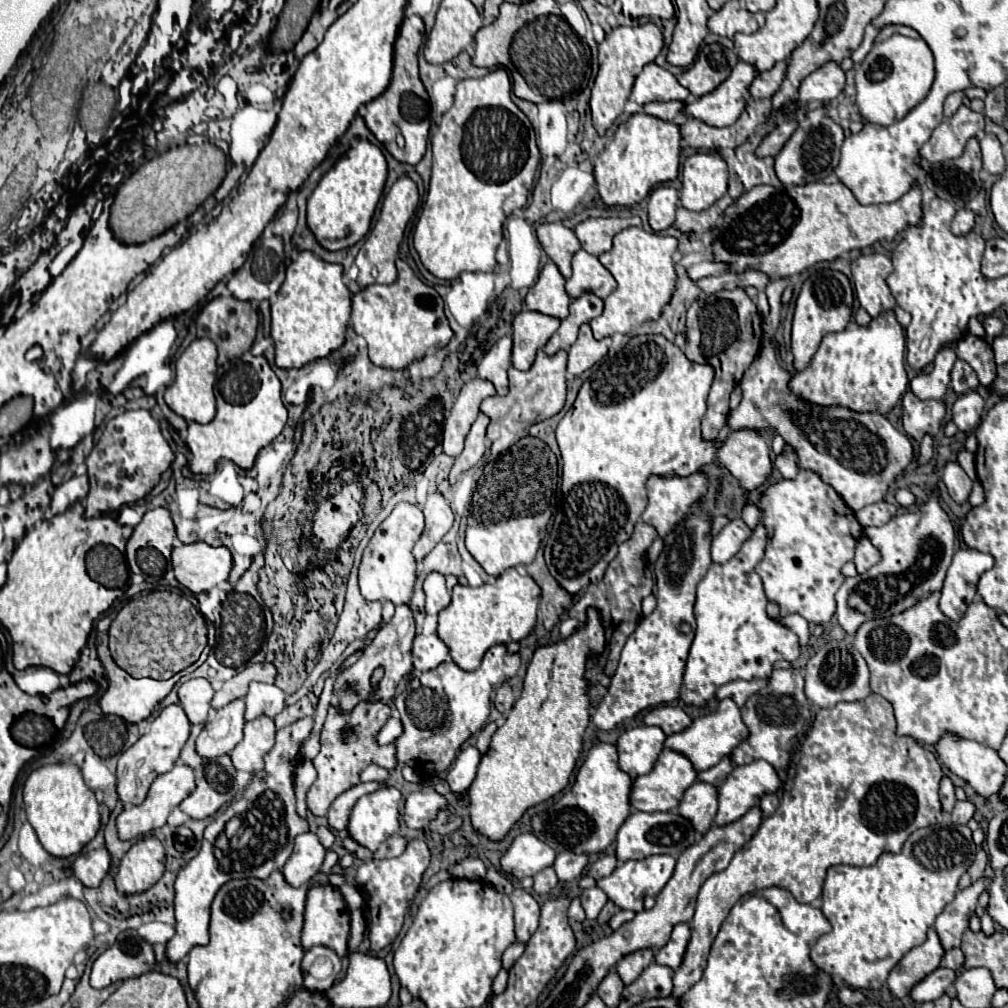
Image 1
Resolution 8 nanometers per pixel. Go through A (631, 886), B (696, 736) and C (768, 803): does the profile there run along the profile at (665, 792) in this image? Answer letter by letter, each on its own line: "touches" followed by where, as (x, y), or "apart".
A: apart
B: touches (684, 756)
C: apart

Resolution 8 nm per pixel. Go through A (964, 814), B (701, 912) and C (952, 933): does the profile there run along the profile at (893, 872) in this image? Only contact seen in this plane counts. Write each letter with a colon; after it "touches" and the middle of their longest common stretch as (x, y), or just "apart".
A: touches (956, 821)
B: touches (878, 857)
C: touches (944, 907)

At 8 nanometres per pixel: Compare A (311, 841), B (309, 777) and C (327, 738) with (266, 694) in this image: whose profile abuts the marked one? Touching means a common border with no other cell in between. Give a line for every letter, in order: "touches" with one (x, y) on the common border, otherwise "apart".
A: apart
B: apart
C: apart

